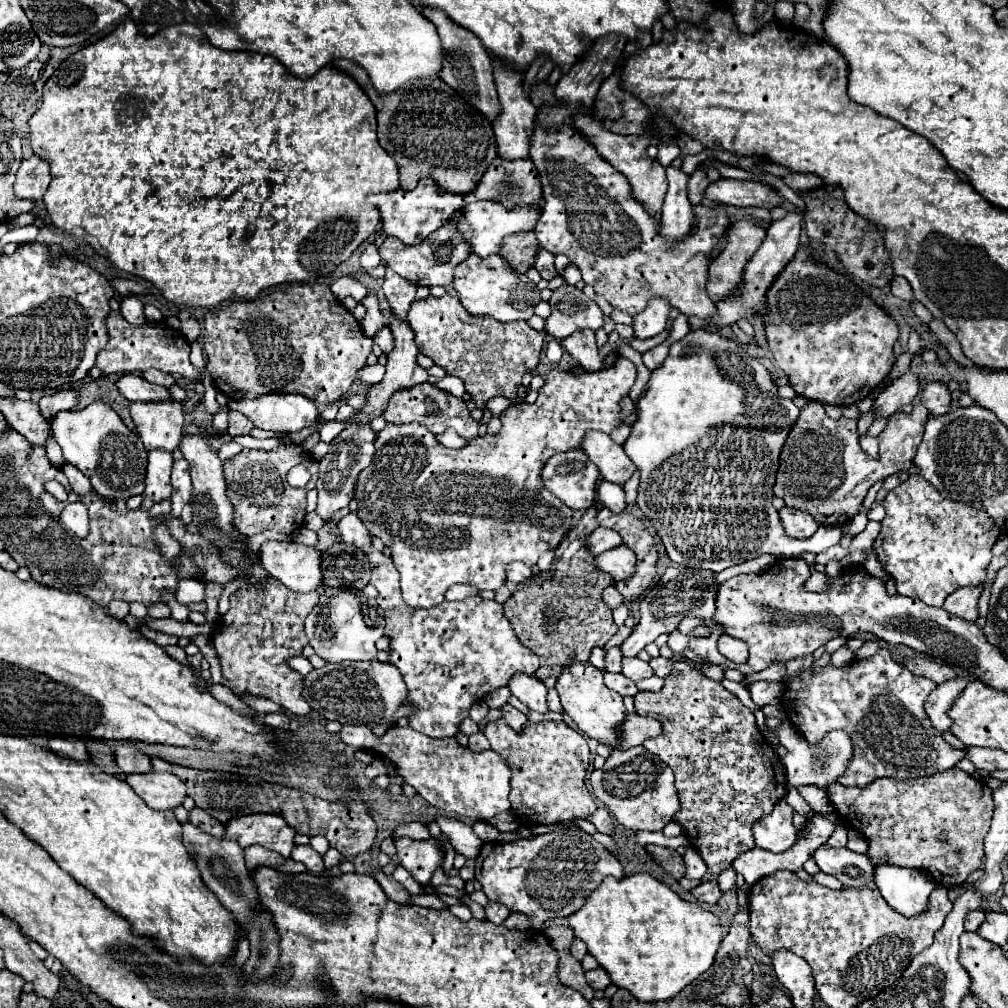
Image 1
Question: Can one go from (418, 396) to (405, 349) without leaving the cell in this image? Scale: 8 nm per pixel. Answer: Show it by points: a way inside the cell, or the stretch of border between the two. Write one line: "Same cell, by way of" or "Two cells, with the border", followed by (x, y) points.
Two cells, with the border (383, 416), (390, 398), (396, 392), (413, 388), (418, 386), (418, 384), (428, 381)

